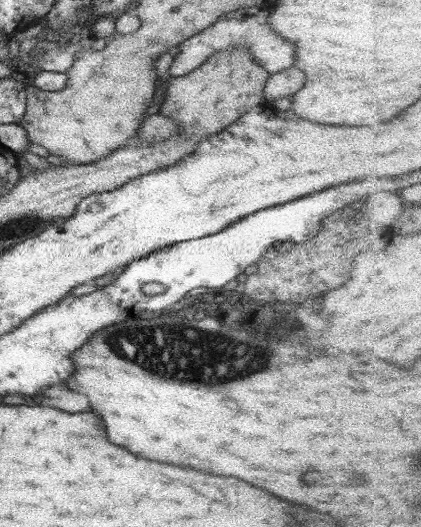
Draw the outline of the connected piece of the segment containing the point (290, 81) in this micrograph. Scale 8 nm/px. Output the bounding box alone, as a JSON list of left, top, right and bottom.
[263,66,305,105]

